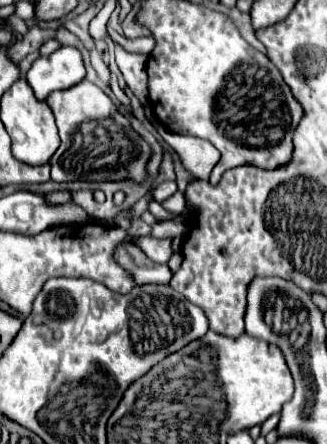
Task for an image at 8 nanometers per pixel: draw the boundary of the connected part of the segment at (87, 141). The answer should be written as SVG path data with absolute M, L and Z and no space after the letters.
M83 79L81 83L53 91L47 97L51 107L61 145L49 159L51 179L53 181L117 181L131 177L135 181L145 179L145 161L149 157L147 143L131 129L129 121L121 117L113 101L91 81Z

